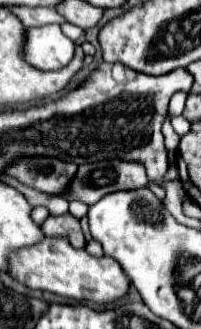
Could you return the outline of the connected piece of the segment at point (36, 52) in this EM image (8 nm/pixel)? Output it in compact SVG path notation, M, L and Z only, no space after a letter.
M43 25L25 29L23 57L41 71L57 71L65 67L75 51L75 43L63 35L59 25Z

